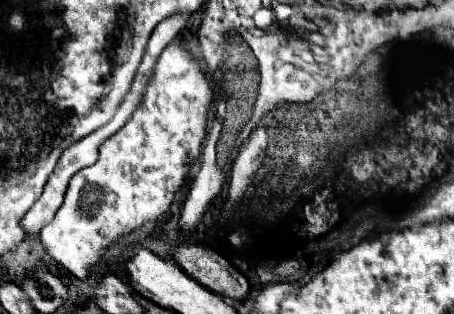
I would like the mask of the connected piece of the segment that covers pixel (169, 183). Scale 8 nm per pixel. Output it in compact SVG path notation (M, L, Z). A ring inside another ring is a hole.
M178 40L170 42L158 58L142 104L116 134L102 142L102 146L98 148L98 162L94 166L78 170L70 178L60 210L56 212L54 220L40 230L40 242L48 256L56 264L72 272L78 280L86 280L90 276L90 270L102 258L104 248L112 246L118 238L134 232L146 222L158 220L162 214L166 214L174 200L174 194L188 178L192 164L200 158L200 146L206 136L206 120L212 100L214 94L210 82L206 80L194 56L186 48L182 48Z

